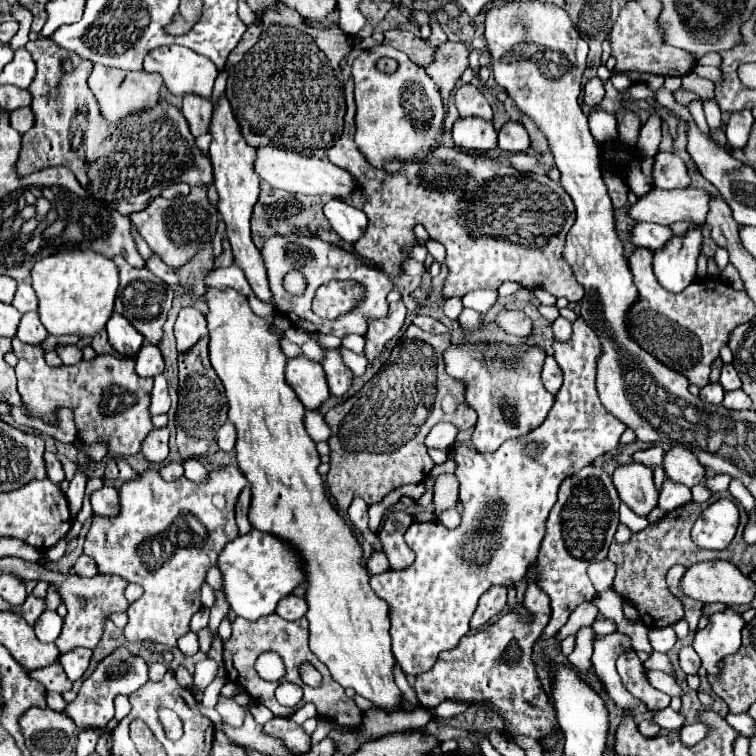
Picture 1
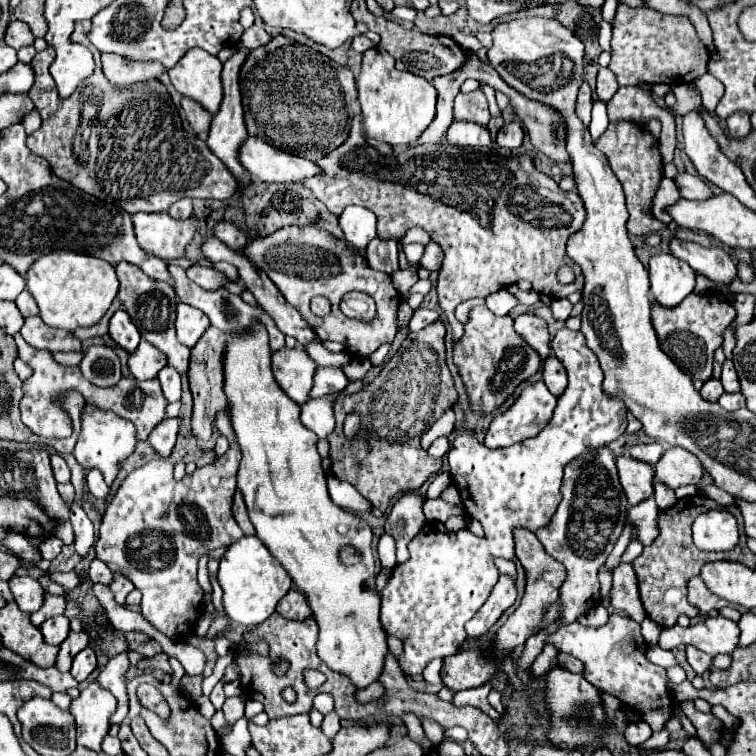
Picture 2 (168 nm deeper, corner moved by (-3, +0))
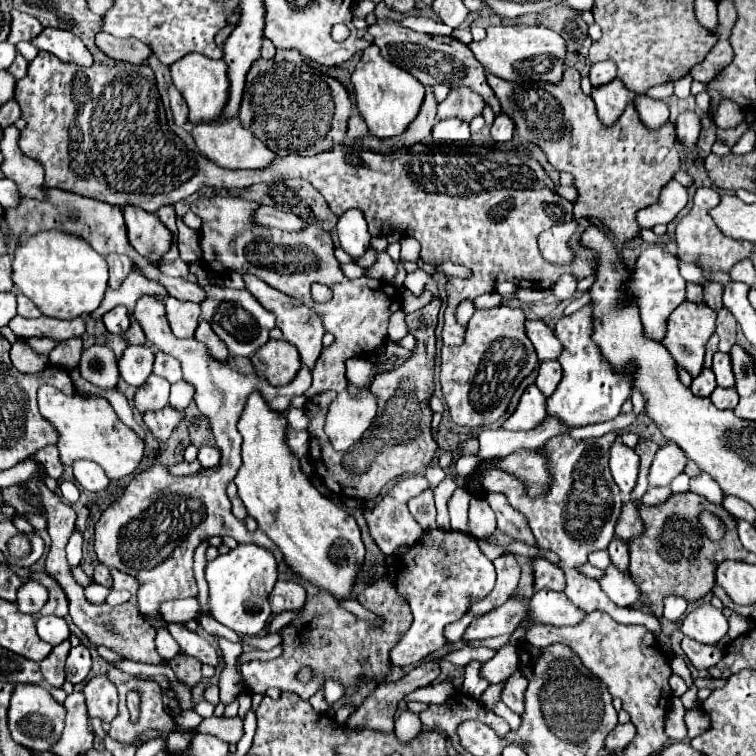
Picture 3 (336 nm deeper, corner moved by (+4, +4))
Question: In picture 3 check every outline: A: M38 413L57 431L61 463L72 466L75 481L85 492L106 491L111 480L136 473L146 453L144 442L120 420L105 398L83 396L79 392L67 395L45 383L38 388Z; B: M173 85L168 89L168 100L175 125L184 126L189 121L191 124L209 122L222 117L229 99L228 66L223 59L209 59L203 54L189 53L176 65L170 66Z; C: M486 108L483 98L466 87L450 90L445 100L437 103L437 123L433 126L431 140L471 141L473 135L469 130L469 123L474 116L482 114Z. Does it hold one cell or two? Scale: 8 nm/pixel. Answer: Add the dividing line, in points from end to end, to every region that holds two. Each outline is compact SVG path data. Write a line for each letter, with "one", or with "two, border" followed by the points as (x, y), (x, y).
A: two, border (72, 465), (77, 459), (91, 459), (110, 480)
B: two, border (173, 85), (184, 99), (188, 110), (188, 120)
C: two, border (438, 120), (456, 117), (467, 123)

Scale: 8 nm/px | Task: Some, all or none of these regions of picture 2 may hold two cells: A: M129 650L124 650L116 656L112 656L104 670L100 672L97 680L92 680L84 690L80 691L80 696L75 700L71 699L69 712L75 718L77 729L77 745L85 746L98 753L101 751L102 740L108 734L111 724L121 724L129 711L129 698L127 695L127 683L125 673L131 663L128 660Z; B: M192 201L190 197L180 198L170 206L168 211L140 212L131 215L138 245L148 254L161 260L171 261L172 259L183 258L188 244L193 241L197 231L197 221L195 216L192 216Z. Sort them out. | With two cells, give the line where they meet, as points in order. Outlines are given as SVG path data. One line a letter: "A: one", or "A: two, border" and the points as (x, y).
A: two, border (98, 679), (111, 692), (117, 702), (115, 711), (110, 719), (111, 723)
B: two, border (166, 211), (176, 219), (184, 219), (191, 215)

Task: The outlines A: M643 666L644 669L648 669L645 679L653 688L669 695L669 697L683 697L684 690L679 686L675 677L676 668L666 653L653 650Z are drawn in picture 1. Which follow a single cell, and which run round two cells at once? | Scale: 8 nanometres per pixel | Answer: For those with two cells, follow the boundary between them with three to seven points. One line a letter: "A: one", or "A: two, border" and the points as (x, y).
A: two, border (648, 671), (662, 670), (674, 676)

